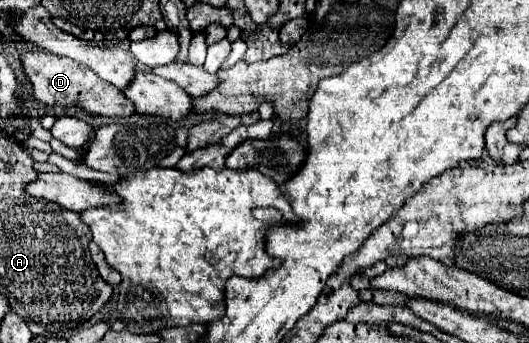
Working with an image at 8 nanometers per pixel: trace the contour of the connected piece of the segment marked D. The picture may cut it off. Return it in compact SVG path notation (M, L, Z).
M23 49L21 51L21 65L23 65L25 77L33 85L31 95L37 103L63 105L63 107L73 105L73 107L85 109L89 113L109 115L109 117L115 117L115 115L127 117L135 111L135 107L131 107L131 101L119 89L115 89L115 85L99 79L91 69L75 63L73 59L51 55L51 53L39 51L39 49Z

